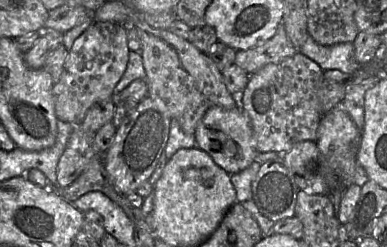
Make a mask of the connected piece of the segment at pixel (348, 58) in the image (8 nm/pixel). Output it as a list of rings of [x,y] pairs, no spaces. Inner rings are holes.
[[[308,36],[298,52],[315,61],[323,71],[340,70],[344,73],[353,73],[363,66],[355,60],[354,46],[351,42],[324,46]]]

